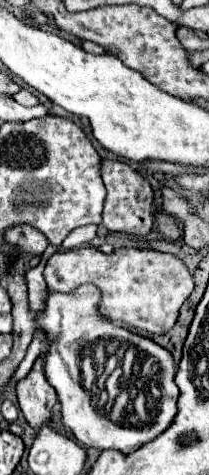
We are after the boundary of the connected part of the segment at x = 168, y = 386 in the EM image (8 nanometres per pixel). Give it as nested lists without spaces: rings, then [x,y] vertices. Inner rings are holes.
[[[82,285],[72,293],[48,293],[46,309],[42,315],[36,315],[36,327],[44,329],[48,335],[46,347],[46,377],[54,385],[58,393],[58,401],[62,405],[62,423],[66,429],[72,431],[76,441],[84,443],[86,447],[106,451],[116,449],[122,453],[134,453],[144,443],[156,439],[160,433],[164,433],[170,423],[176,417],[176,401],[178,401],[178,387],[174,383],[176,375],[176,363],[164,347],[154,343],[148,337],[142,337],[138,333],[132,333],[124,327],[118,327],[106,319],[102,319],[96,313],[96,305],[100,301],[100,293],[94,285]],[[94,339],[118,339],[128,341],[138,347],[138,351],[144,351],[146,355],[152,355],[158,363],[158,371],[162,371],[162,399],[158,399],[158,411],[150,415],[150,419],[142,419],[138,427],[130,427],[128,423],[114,423],[112,419],[106,419],[106,415],[98,415],[98,407],[94,407],[94,399],[91,399],[90,391],[82,387],[82,371],[78,371],[78,359],[82,355],[82,347],[86,343],[94,343]]]

